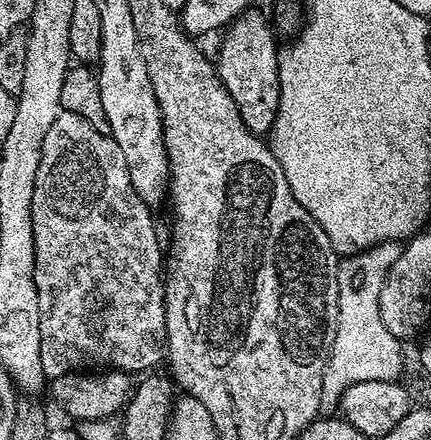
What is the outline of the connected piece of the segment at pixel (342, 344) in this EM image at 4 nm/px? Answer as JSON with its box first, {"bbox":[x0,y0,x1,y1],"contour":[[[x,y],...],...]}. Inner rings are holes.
{"bbox":[321,242,404,412],"contour":[[[382,242],[369,246],[357,254],[346,255],[340,261],[337,284],[339,285],[339,311],[337,312],[337,336],[333,336],[333,348],[325,368],[321,388],[321,407],[331,412],[338,407],[344,392],[353,384],[365,380],[394,382],[403,370],[404,343],[381,320],[379,293],[385,284],[385,276],[397,256],[401,256],[404,243]],[[332,409],[332,410],[331,410]]]}

